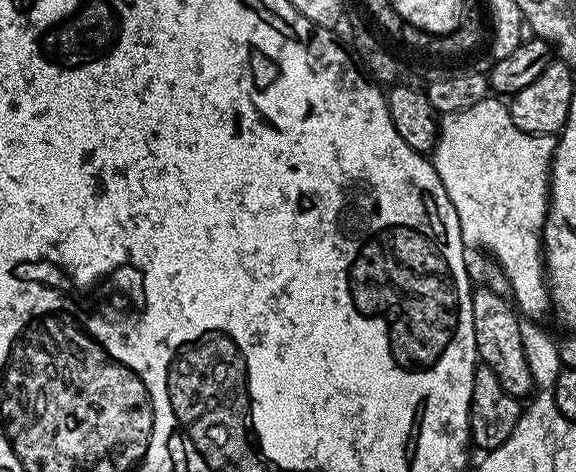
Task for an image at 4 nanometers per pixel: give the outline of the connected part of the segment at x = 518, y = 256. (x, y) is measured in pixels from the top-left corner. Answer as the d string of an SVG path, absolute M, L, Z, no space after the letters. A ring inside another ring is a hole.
M488 96L473 104L473 108L442 115L439 141L433 151L437 176L441 176L441 184L445 184L445 192L453 208L457 208L464 247L480 246L499 261L497 266L508 280L510 297L518 313L523 316L539 316L535 314L543 314L546 310L548 313L549 310L542 237L547 219L551 159L555 156L556 141L556 135L553 134L521 132L521 128L513 124L508 103L498 97Z

